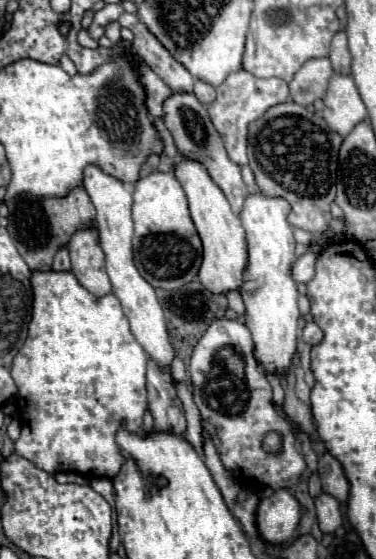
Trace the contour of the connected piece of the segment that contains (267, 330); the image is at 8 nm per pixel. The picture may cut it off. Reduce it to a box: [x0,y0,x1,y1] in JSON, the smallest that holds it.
[241,194,299,376]

